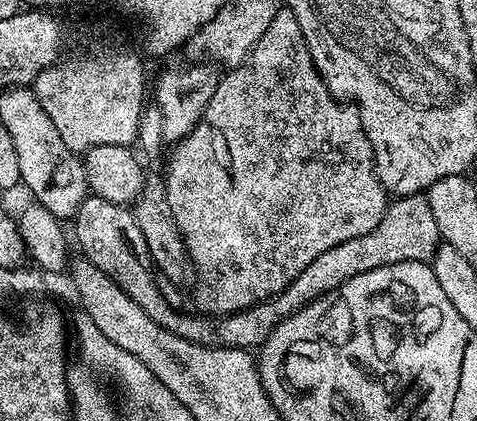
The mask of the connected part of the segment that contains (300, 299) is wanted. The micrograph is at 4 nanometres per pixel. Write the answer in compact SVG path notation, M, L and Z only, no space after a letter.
M422 193L398 197L386 207L379 226L375 227L371 234L351 238L350 241L341 242L326 253L319 254L319 257L295 278L295 282L291 282L287 290L281 291L272 300L264 300L245 311L228 313L216 318L207 314L183 314L184 311L172 308L163 298L158 277L155 275L153 259L147 250L147 242L143 242L143 230L139 230L139 222L126 205L107 202L107 198L90 194L79 206L72 224L73 232L77 235L77 244L81 247L80 255L90 260L99 270L106 272L125 291L127 298L131 298L135 306L143 309L143 314L147 314L151 322L159 322L163 330L171 330L171 334L179 334L179 338L185 338L197 345L246 350L259 348L280 321L292 316L299 309L308 307L319 296L329 291L335 292L351 278L366 273L367 270L394 265L397 262L428 263L432 261L441 243L438 224L431 212L428 197Z

